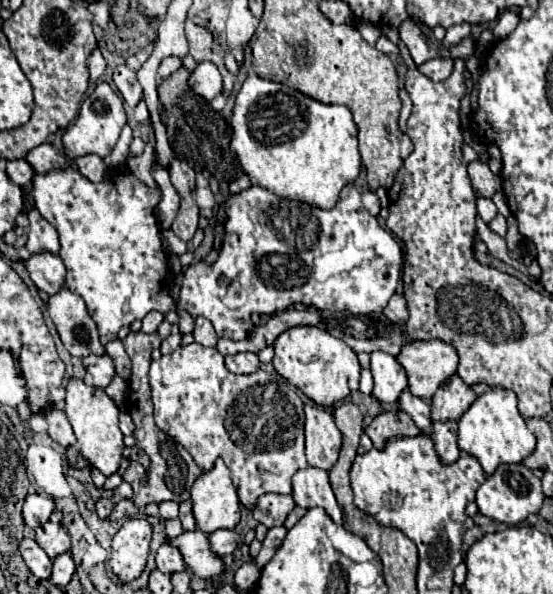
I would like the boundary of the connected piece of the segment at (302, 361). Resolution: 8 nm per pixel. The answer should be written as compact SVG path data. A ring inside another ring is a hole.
M294 326L282 332L274 342L272 364L280 376L320 406L332 406L334 402L344 400L358 388L360 380L360 362L356 352L330 332L314 326Z

